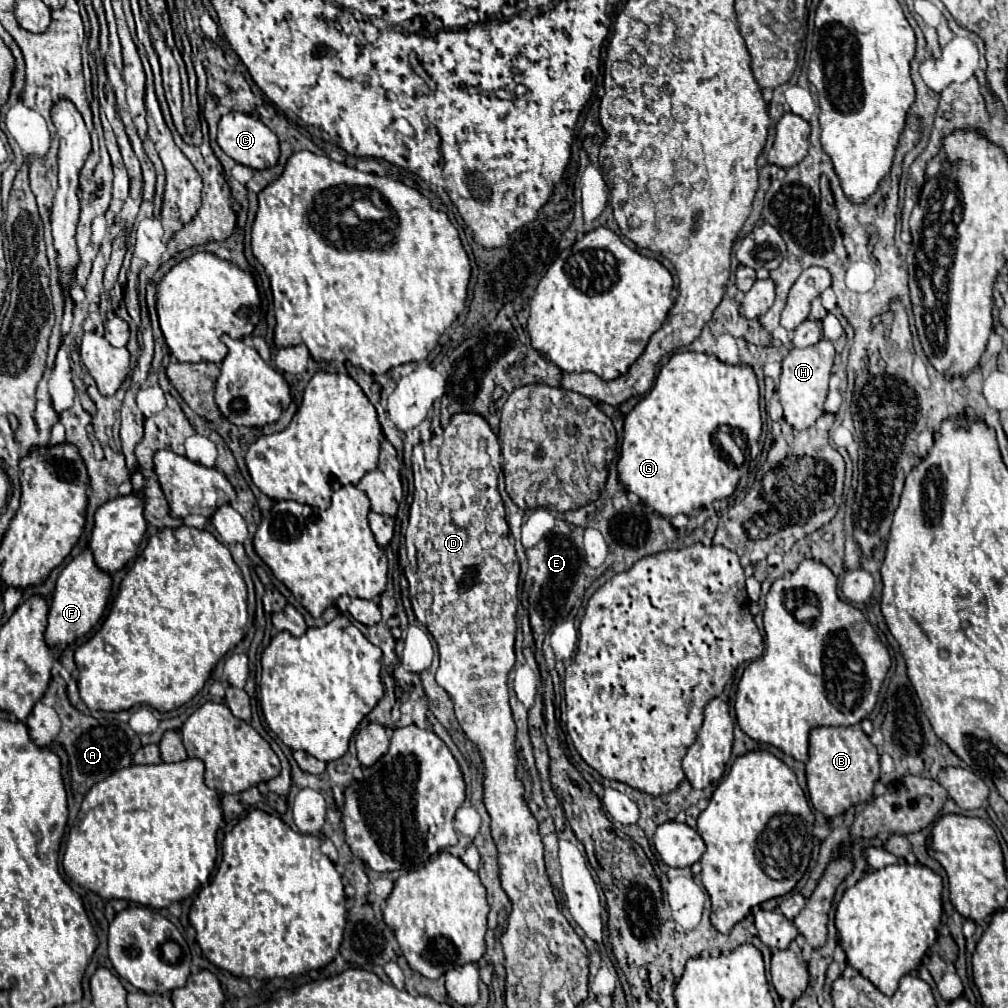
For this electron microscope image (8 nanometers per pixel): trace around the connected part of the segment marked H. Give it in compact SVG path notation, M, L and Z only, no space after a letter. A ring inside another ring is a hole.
M826 339L806 349L792 349L782 361L782 375L778 383L778 397L784 407L784 419L794 429L808 429L824 415L824 401L828 395L828 379L834 365L834 345Z

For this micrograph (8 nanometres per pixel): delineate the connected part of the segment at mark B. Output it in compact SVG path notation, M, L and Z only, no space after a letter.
M860 725L852 727L816 727L810 731L810 759L806 763L806 779L810 801L816 811L826 817L842 815L848 807L870 803L874 783L880 777L880 759L870 737Z

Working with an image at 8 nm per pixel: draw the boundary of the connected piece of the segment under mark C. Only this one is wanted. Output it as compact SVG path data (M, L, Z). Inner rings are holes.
M228 113L220 119L218 145L236 163L258 171L274 167L280 155L276 135L244 113Z

